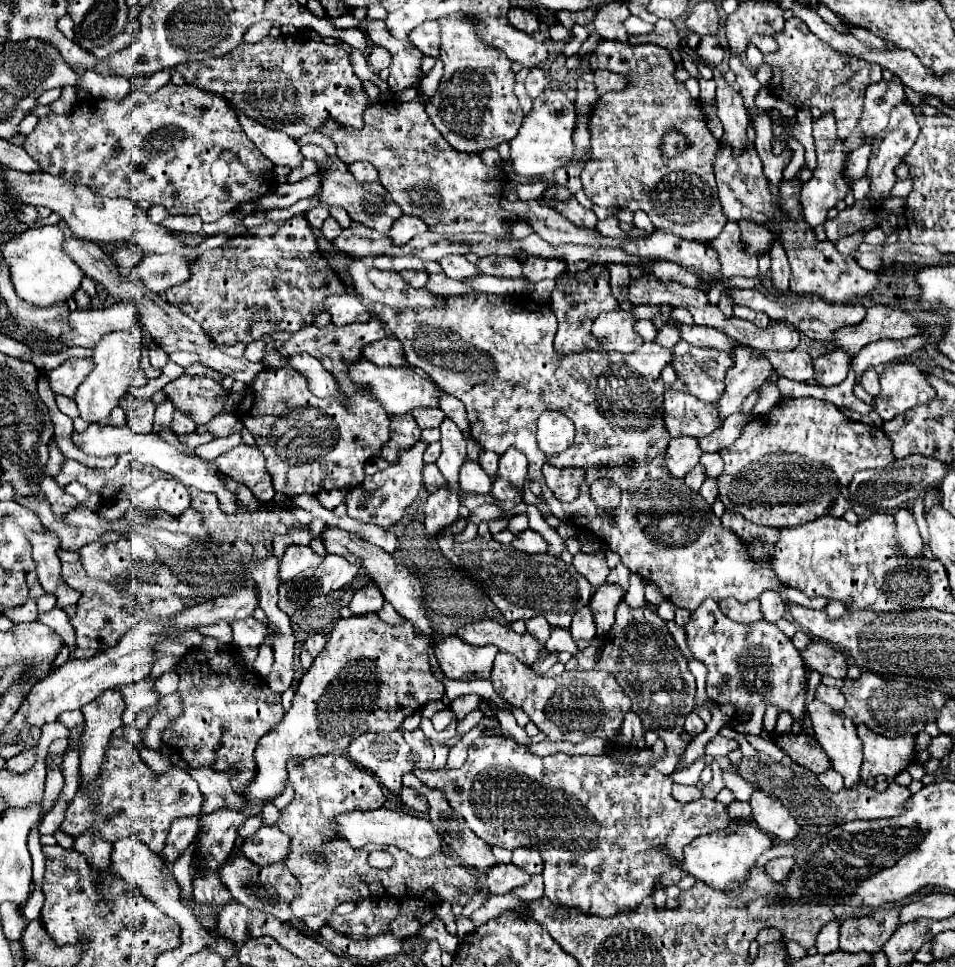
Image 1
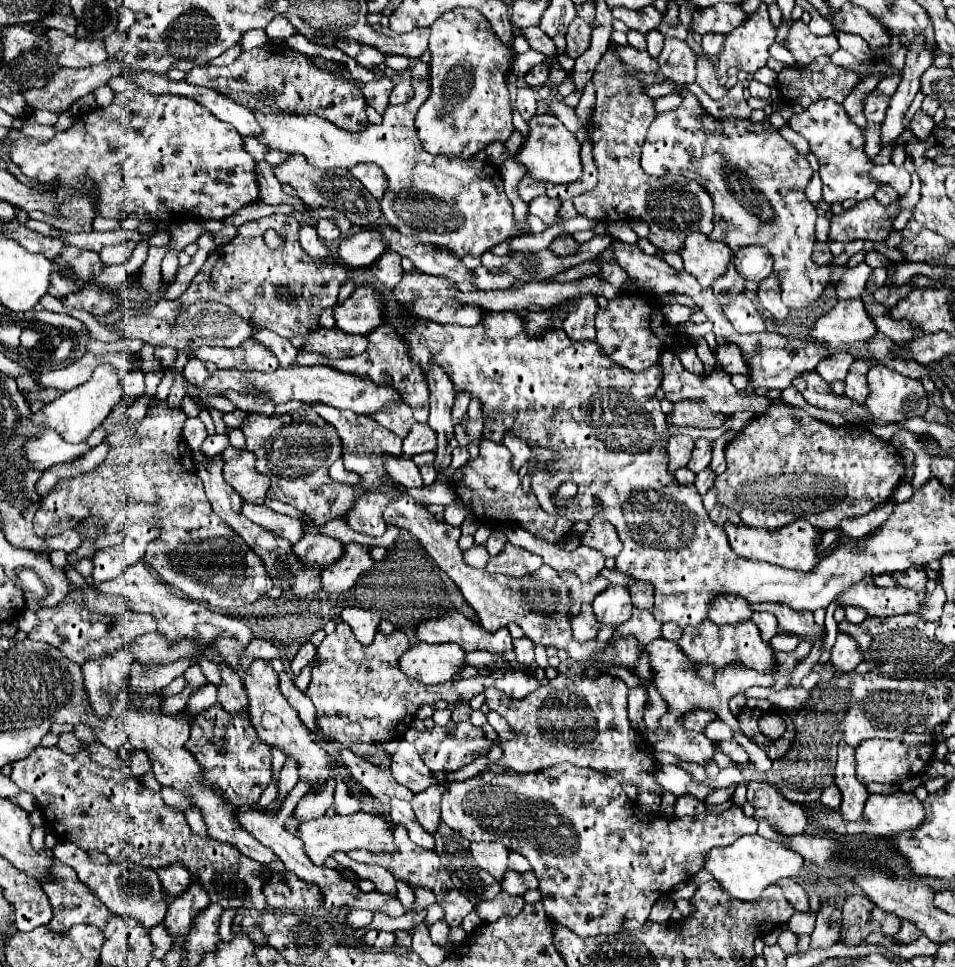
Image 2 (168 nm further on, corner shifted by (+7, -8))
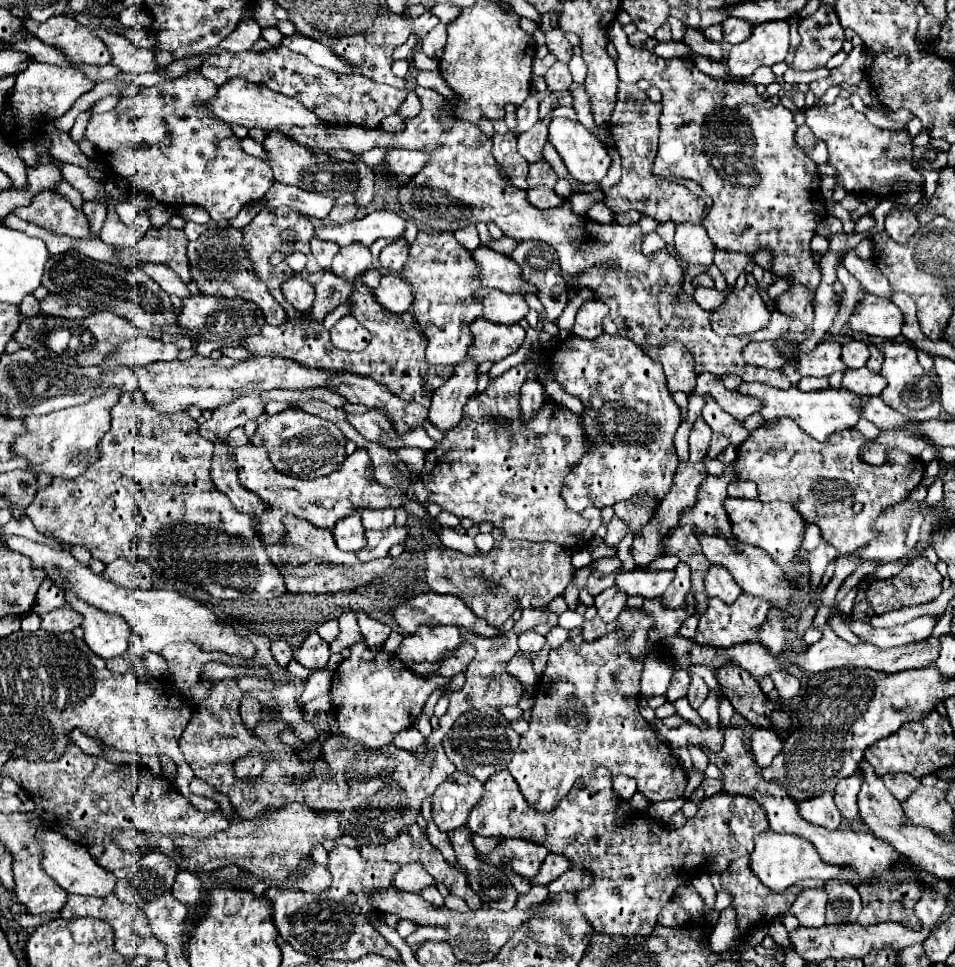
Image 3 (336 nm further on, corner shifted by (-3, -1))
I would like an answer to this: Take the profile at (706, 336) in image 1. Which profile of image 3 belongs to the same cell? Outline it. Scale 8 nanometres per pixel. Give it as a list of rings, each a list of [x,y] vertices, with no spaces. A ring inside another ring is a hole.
[[[750,342],[744,348],[744,360],[752,366],[764,366],[764,368],[782,368],[786,364],[784,356],[776,352],[776,346],[772,342]]]

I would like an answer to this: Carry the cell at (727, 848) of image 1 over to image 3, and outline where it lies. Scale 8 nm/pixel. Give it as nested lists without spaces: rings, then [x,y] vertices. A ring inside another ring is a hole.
[[[766,830],[760,836],[756,836],[756,846],[750,856],[750,866],[756,872],[756,876],[762,880],[762,884],[774,892],[784,892],[788,886],[792,886],[804,878],[816,878],[816,880],[826,882],[830,878],[840,876],[844,870],[842,866],[824,862],[812,842],[808,842],[796,834],[776,834],[772,830]]]

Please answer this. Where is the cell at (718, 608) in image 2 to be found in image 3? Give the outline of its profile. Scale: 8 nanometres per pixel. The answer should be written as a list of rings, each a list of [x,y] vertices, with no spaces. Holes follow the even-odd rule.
[[[710,564],[708,572],[704,576],[704,588],[706,588],[706,594],[718,596],[726,604],[732,604],[742,594],[740,586],[736,584],[736,580],[728,572],[728,568],[722,564]]]

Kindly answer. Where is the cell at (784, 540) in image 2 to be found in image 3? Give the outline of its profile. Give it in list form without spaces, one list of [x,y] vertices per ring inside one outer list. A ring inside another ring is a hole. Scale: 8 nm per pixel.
[[[726,498],[724,508],[726,508],[730,524],[732,524],[732,534],[738,540],[764,548],[768,552],[768,556],[772,556],[772,560],[782,568],[794,562],[794,550],[800,548],[804,520],[790,504],[784,504],[784,502],[762,504],[760,500]]]

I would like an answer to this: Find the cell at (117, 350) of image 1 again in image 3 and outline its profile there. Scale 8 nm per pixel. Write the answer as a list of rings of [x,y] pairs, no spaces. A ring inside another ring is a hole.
[[[110,388],[106,394],[86,404],[58,410],[46,416],[28,416],[24,418],[26,434],[16,436],[12,448],[18,456],[24,456],[30,462],[26,470],[36,476],[50,474],[52,478],[76,478],[100,458],[98,444],[110,428],[110,408],[116,404],[118,398],[120,390]]]

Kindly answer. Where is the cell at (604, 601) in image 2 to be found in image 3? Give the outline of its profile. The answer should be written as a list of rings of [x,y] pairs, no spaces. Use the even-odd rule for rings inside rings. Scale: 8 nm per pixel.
[[[634,568],[632,572],[618,574],[616,576],[616,586],[622,588],[630,596],[640,594],[644,598],[656,598],[656,596],[664,594],[664,590],[672,582],[672,578],[674,578],[674,570]]]

